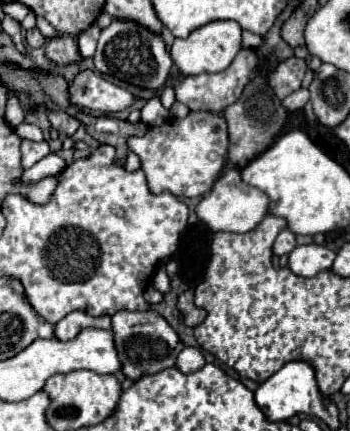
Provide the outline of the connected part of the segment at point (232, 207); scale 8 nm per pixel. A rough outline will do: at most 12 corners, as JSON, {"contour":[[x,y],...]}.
{"contour":[[223,174],[197,204],[213,232],[245,234],[269,214],[269,196]]}

